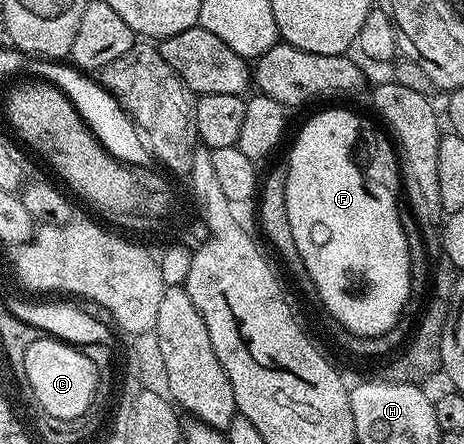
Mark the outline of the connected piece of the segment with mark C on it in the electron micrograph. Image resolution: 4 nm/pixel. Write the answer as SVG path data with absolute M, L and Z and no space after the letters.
M42 336L31 344L25 356L26 379L42 408L62 421L71 422L82 417L91 406L96 390L98 371L96 365L86 360L84 350L57 338Z

